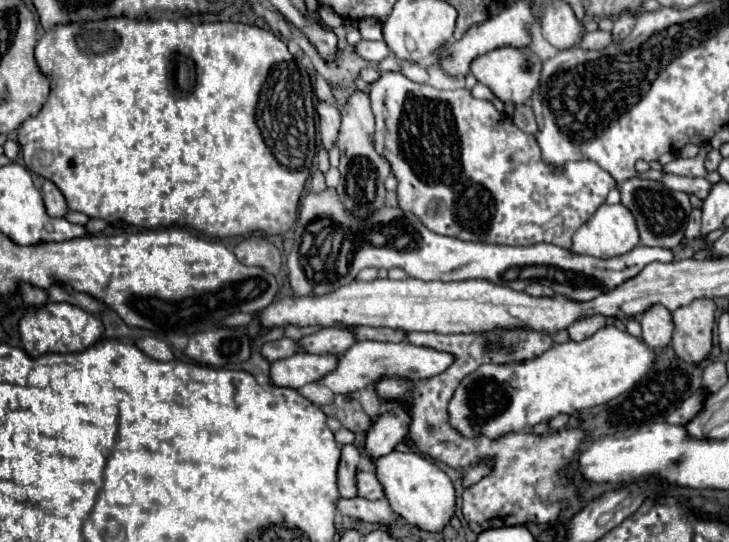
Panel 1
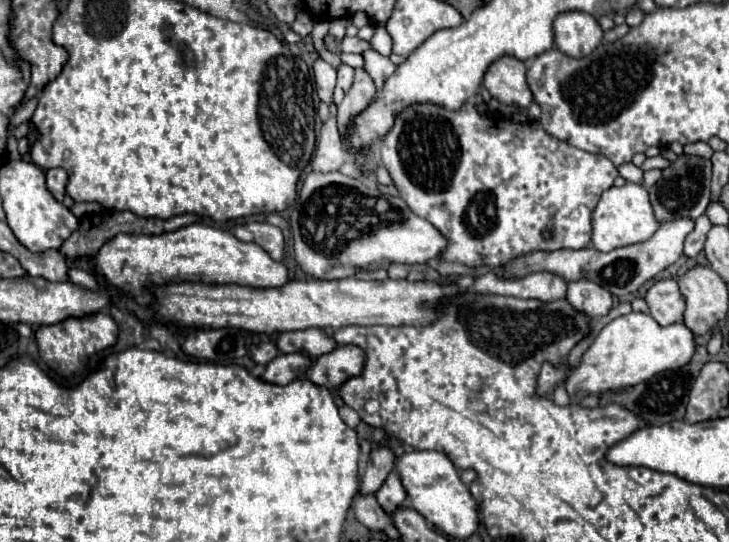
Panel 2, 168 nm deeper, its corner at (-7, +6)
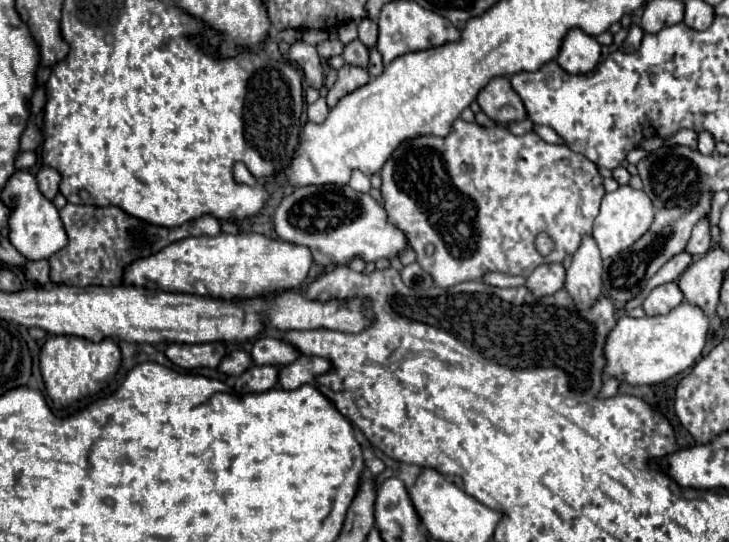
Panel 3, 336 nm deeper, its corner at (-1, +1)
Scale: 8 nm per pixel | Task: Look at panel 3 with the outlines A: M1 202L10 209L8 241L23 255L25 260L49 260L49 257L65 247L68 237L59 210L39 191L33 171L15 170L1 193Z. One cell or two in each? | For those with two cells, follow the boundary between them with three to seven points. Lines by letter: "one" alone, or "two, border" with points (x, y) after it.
A: one

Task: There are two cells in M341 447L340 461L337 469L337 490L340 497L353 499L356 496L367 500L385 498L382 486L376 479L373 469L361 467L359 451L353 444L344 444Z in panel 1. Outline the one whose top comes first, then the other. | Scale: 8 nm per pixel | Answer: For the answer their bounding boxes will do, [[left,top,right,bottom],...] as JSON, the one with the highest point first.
[[337,444,363,499],[356,467,385,500]]

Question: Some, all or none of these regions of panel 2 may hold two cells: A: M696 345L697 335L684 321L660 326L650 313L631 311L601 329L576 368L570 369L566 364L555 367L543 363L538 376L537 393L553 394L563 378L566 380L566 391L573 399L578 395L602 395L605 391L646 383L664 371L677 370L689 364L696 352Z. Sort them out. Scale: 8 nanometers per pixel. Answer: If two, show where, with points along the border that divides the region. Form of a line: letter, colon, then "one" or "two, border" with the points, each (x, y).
A: one

